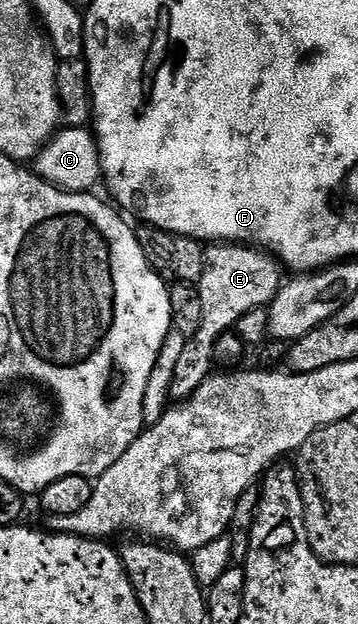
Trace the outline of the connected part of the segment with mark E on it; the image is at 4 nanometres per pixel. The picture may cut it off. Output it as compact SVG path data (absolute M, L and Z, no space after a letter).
M215 242L207 245L205 252L204 272L196 283L200 304L204 304L204 321L196 336L186 339L184 353L176 364L174 383L170 386L170 397L174 400L192 397L196 388L210 378L216 366L216 340L220 340L222 334L233 331L244 312L261 306L269 307L284 285L284 270L278 259L257 246L241 242Z

